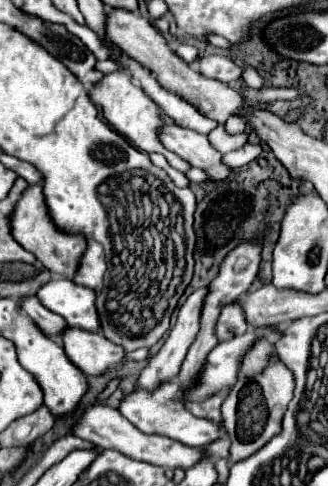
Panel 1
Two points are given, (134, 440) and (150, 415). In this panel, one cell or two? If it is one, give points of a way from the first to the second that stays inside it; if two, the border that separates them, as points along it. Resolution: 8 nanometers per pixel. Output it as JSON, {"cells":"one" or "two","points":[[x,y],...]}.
{"cells":"two","points":[[118,409],[142,433],[165,435],[179,441],[181,444],[200,448]]}

